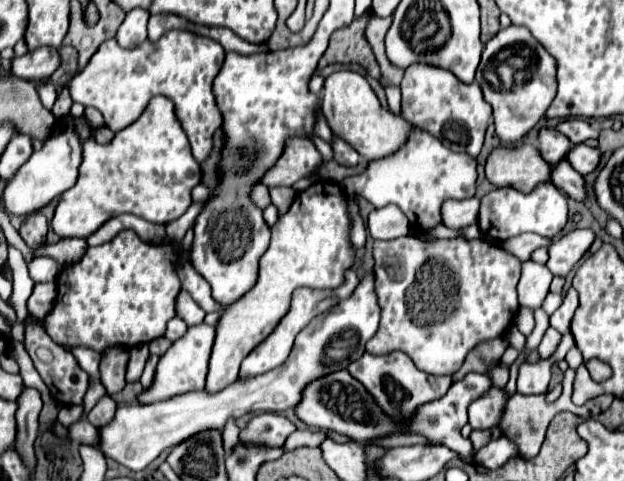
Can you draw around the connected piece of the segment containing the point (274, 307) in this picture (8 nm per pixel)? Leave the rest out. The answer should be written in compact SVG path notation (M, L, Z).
M317 181L301 191L289 211L271 227L271 245L261 257L259 281L243 299L233 303L217 325L217 337L209 361L207 393L217 393L231 385L239 375L241 361L253 351L259 339L267 337L287 313L295 287L327 289L343 281L345 269L353 265L353 247L347 243L347 207L345 193L337 183Z

